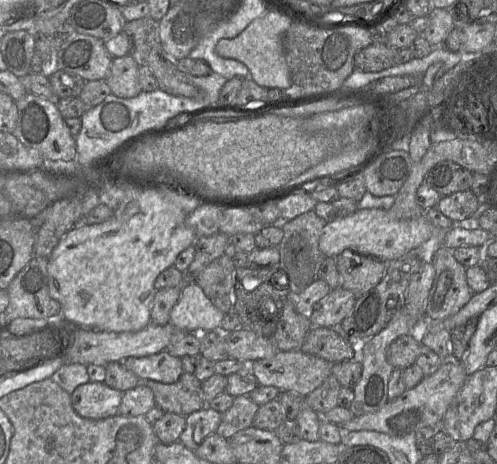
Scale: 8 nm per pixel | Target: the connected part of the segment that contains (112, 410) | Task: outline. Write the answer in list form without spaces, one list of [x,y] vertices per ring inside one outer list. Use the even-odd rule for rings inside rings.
[[[88,382],[79,385],[71,396],[71,403],[81,417],[100,420],[119,414],[123,392],[104,382]]]

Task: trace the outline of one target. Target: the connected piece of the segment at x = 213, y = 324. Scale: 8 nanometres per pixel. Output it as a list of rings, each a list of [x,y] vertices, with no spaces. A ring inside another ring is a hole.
[[[191,283],[181,290],[181,296],[170,312],[170,324],[190,332],[219,331],[225,313],[216,308],[201,287]]]

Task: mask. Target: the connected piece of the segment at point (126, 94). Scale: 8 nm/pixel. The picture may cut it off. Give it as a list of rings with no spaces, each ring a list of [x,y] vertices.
[[[130,54],[113,58],[109,74],[105,79],[111,94],[119,98],[133,98],[141,91],[138,82],[139,65]]]

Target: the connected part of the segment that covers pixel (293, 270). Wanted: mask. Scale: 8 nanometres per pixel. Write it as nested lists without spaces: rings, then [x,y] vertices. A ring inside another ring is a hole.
[[[313,210],[280,223],[283,238],[277,246],[280,254],[278,267],[287,274],[292,295],[298,296],[319,279],[319,269],[325,257],[319,249],[319,238],[325,224]]]

